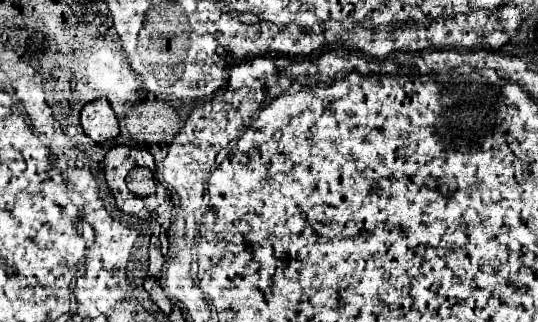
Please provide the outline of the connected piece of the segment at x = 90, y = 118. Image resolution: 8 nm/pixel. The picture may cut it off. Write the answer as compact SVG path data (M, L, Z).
M94 100L82 108L80 124L96 144L104 144L108 140L114 140L120 134L118 118L112 112L108 100Z

